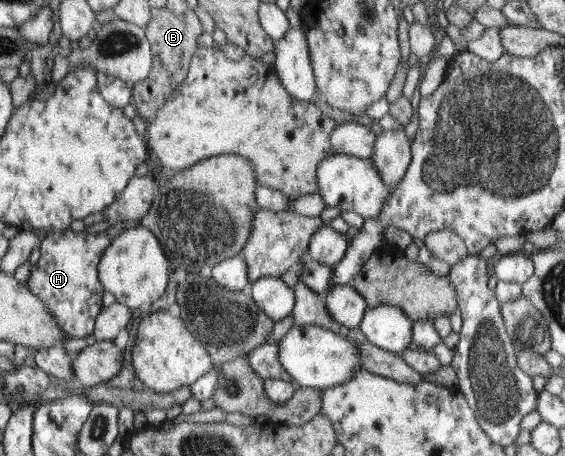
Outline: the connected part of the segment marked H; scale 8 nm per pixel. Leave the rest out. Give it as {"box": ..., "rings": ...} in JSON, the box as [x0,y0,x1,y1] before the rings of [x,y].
{"box":[25,229,112,338],"rings":[[[71,229],[52,231],[42,239],[40,243],[40,258],[31,269],[31,277],[25,284],[37,298],[41,299],[47,309],[53,314],[55,322],[68,333],[69,338],[80,338],[93,333],[95,317],[101,311],[101,297],[103,297],[103,285],[99,277],[99,263],[105,249],[112,243],[106,232],[102,234],[89,234],[86,231],[73,232]]]}

